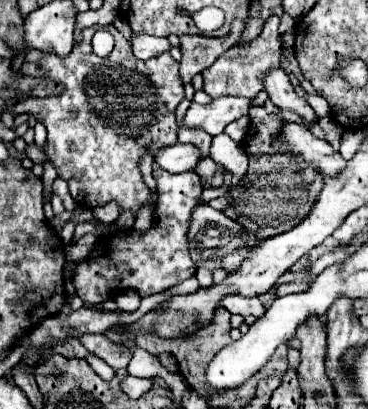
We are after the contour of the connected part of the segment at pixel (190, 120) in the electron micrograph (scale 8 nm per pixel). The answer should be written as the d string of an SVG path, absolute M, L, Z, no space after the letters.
M220 97L214 99L210 105L198 105L192 101L182 119L182 125L190 129L202 129L214 137L220 135L230 121L248 115L248 107L250 99L244 97Z

